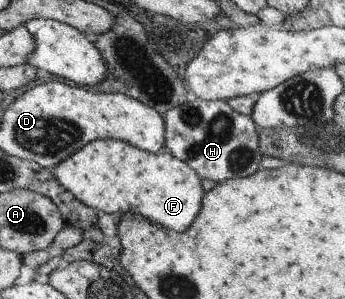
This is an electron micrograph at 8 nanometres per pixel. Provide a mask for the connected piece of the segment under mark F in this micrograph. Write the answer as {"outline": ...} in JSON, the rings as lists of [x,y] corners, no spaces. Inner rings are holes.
{"outline":[[[98,139],[78,149],[51,171],[58,184],[98,213],[118,217],[131,212],[167,229],[184,232],[201,211],[200,177],[186,162],[165,150],[151,153],[121,140]]]}

